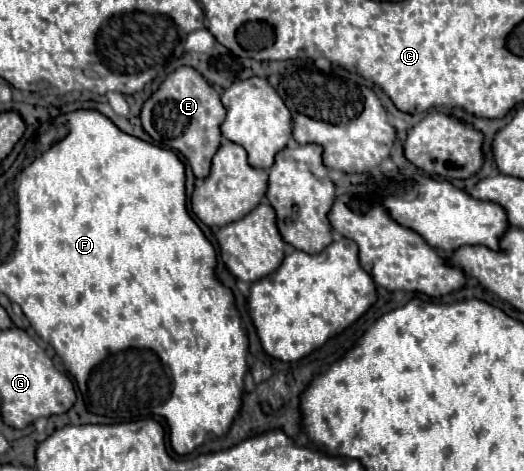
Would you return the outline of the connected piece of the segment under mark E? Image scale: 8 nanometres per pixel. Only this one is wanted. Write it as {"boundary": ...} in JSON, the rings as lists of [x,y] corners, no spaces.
{"boundary":[[[178,67],[168,73],[160,87],[146,99],[140,111],[140,121],[142,129],[156,145],[180,151],[188,159],[194,177],[204,179],[210,173],[212,155],[222,141],[220,123],[224,115],[226,111],[220,103],[220,95],[206,83],[206,79],[192,67]]]}

